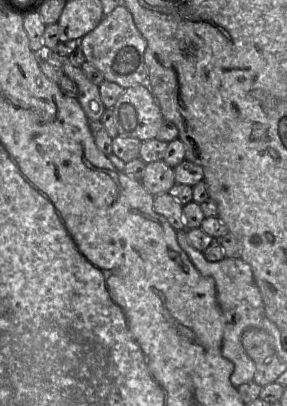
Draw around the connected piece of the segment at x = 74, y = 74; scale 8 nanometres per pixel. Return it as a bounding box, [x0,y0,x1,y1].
[40,49,106,121]

